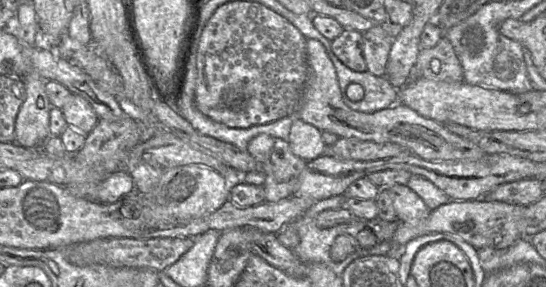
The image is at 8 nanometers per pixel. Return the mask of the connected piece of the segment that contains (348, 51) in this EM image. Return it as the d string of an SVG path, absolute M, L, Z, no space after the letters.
M344 29L341 34L331 41L334 56L345 66L355 72L367 70L363 57L362 33L353 29Z

